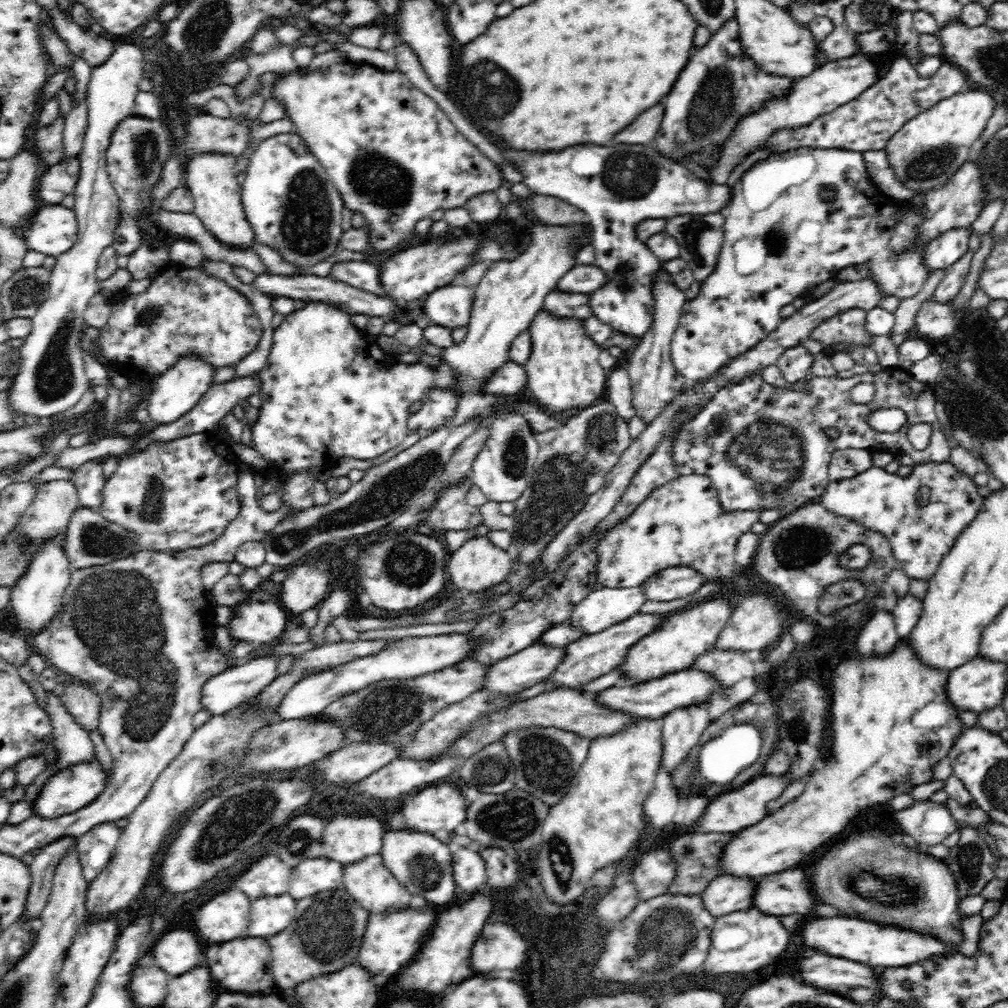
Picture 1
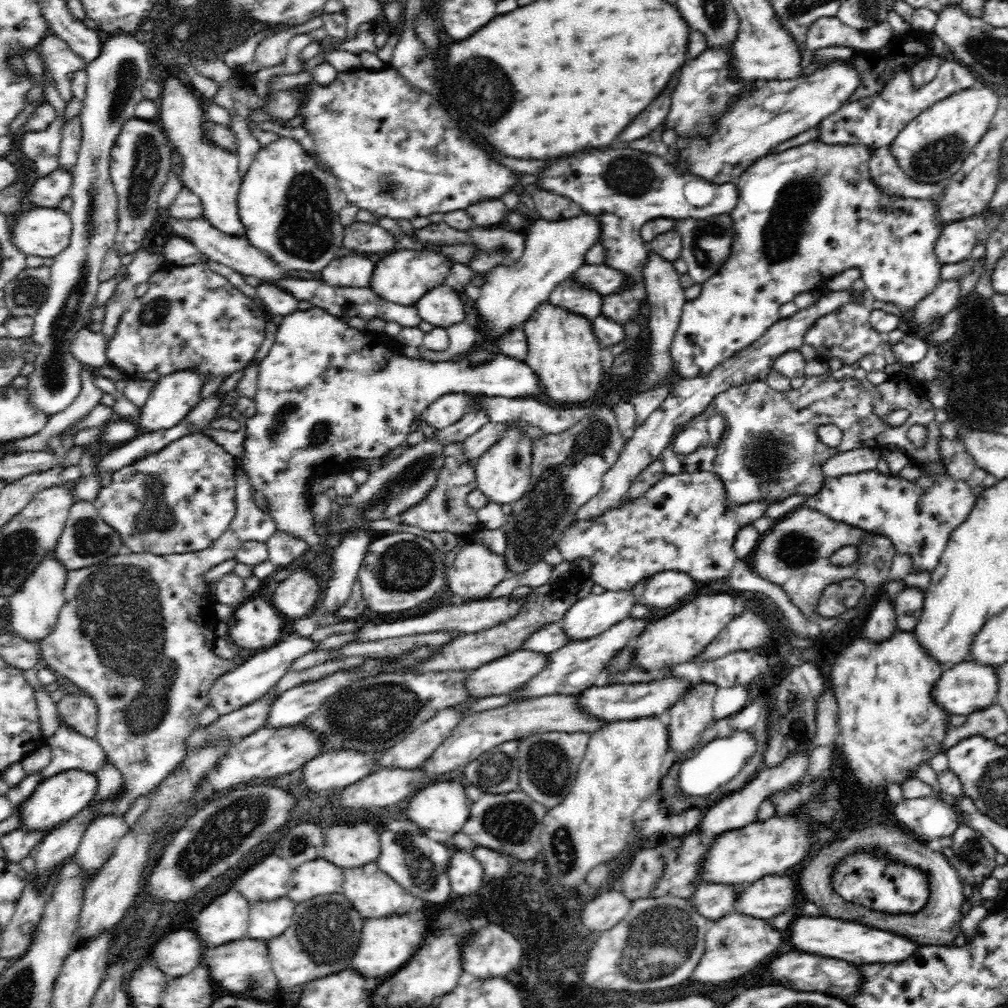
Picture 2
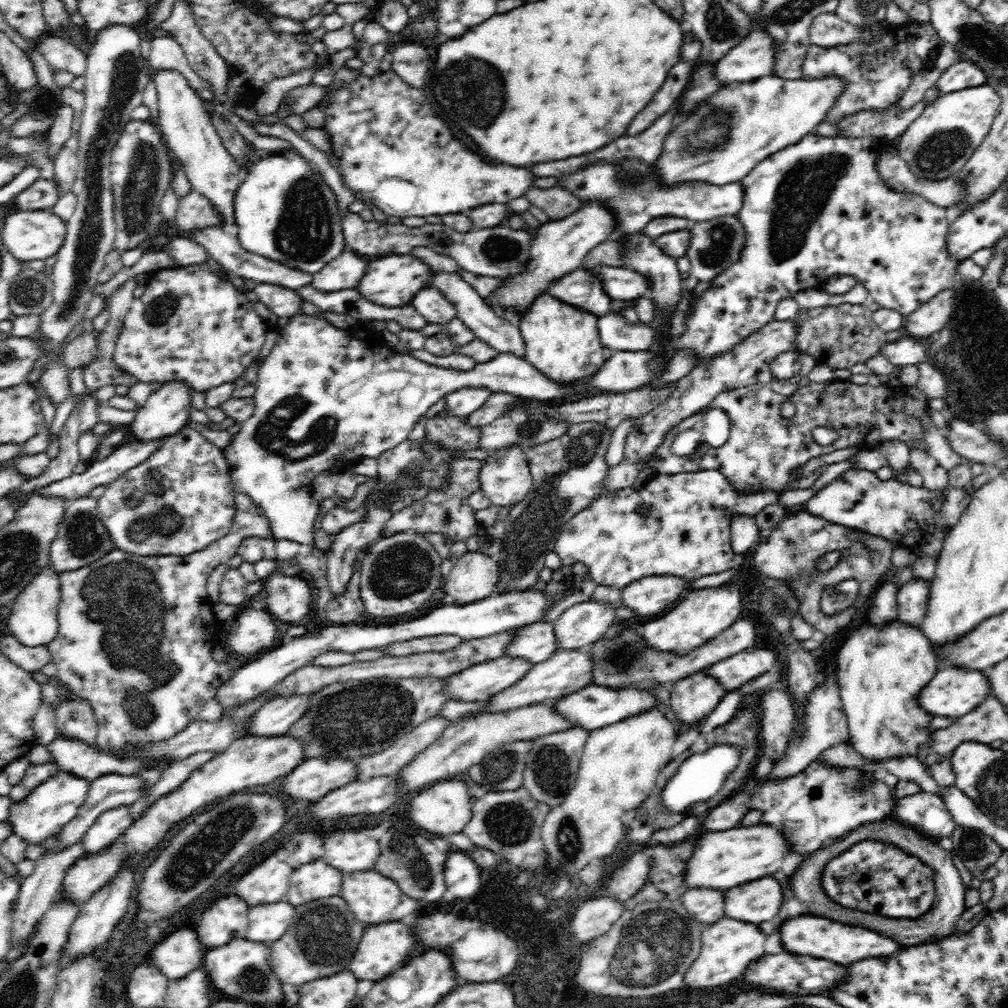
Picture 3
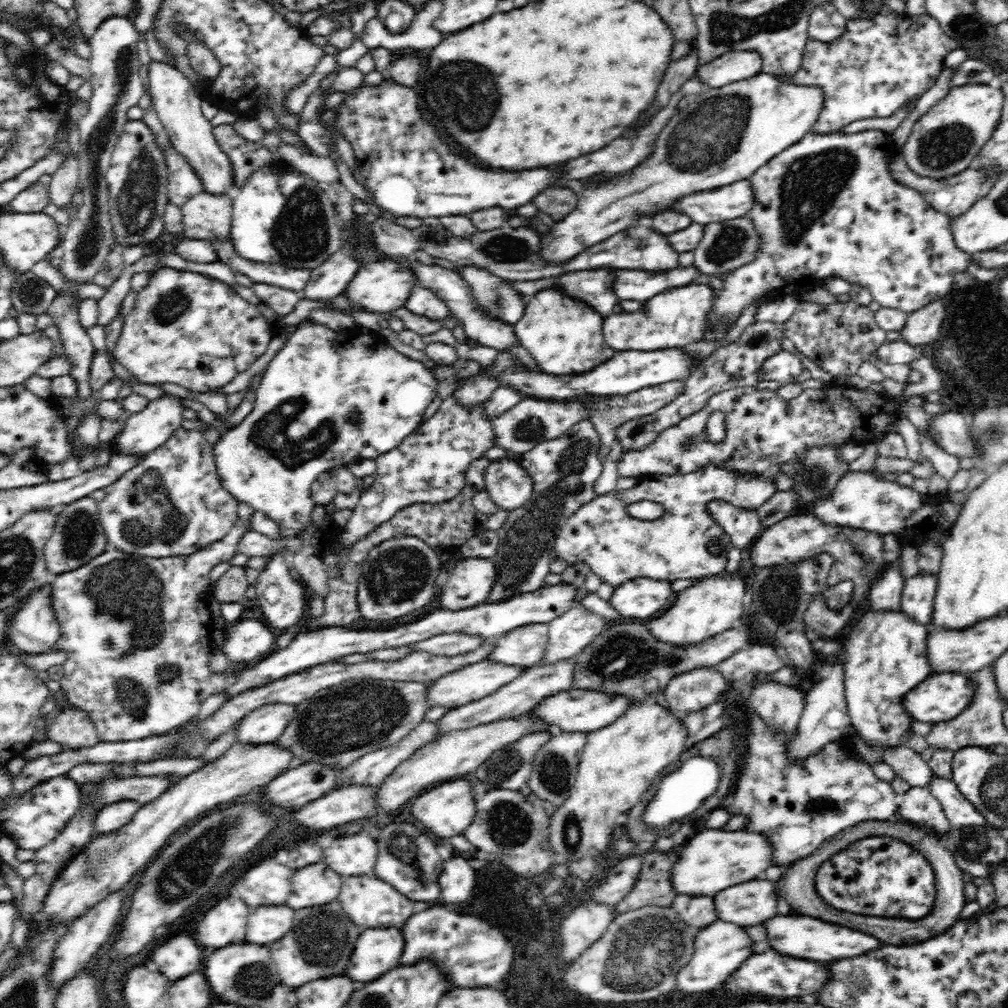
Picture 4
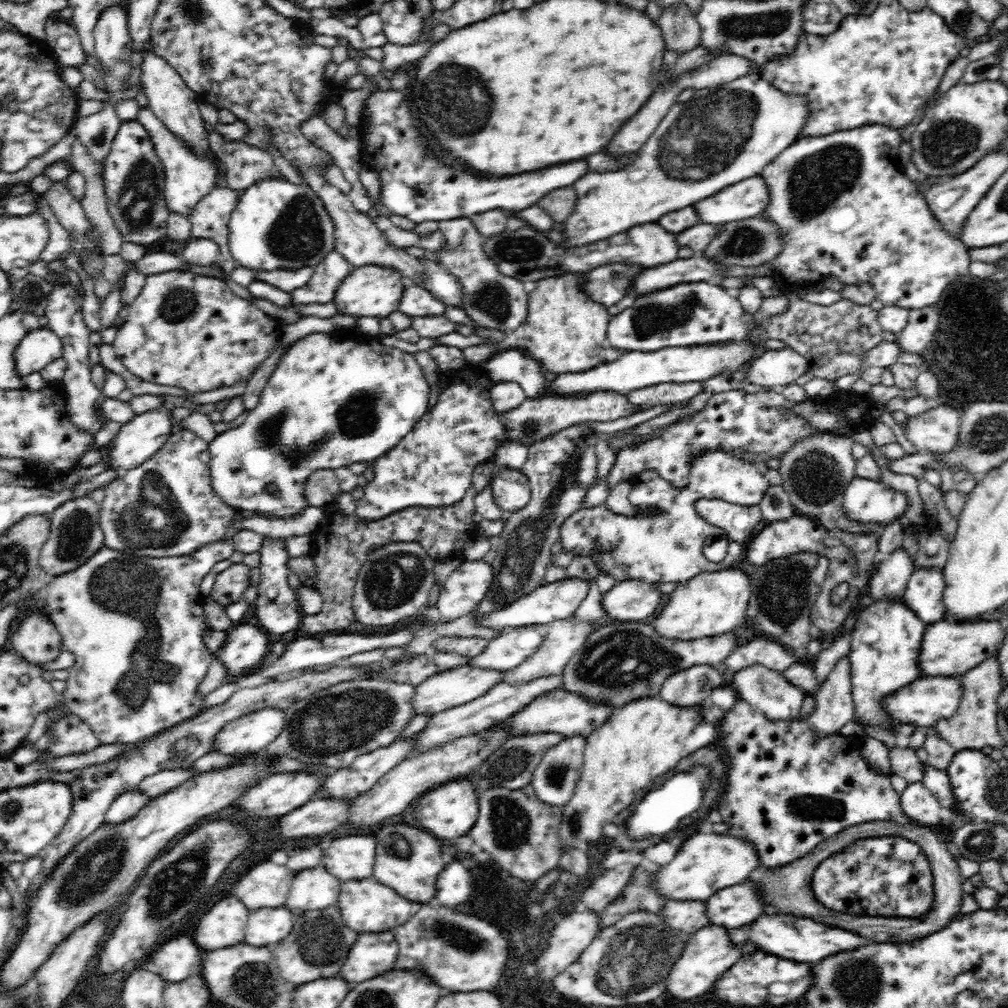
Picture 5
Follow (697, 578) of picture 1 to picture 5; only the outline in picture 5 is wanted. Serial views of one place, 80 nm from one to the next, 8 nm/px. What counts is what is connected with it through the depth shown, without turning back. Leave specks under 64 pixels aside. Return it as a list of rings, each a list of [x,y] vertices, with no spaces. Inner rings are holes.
[[[626,580],[602,595],[600,607],[609,623],[637,621],[652,616],[660,608],[660,593],[654,584]]]

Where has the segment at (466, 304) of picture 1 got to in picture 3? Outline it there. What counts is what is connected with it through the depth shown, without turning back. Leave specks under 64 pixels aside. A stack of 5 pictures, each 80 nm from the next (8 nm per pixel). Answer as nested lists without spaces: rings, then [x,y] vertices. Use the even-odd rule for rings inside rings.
[[[424,286],[409,304],[432,324],[447,323],[456,317],[452,303],[434,287]]]

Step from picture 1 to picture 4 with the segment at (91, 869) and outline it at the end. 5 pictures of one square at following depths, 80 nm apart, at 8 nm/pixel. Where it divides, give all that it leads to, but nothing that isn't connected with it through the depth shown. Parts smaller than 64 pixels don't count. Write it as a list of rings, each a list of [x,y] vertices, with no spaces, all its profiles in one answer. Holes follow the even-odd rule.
[[[129,798],[106,805],[97,814],[93,836],[98,836],[102,832],[114,832],[114,828],[120,828],[120,826],[128,824],[133,814],[142,806],[141,802]]]

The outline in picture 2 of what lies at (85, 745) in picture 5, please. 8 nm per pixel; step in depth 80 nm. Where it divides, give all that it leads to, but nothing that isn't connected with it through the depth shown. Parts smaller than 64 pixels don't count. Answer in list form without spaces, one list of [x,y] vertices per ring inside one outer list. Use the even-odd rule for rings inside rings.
[[[66,694],[57,702],[57,713],[59,714],[60,725],[82,734],[82,736],[94,739],[97,733],[97,708],[96,701],[86,694]]]

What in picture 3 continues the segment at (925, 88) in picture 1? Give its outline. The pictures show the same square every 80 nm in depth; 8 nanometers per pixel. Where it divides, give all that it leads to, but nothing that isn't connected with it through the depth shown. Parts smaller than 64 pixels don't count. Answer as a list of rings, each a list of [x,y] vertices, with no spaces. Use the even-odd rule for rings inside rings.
[[[960,60],[940,75],[937,86],[946,95],[970,86],[986,85],[987,80],[987,74],[977,64]],[[921,101],[912,110],[904,113],[899,110],[899,104],[884,113],[862,111],[847,116],[837,124],[838,130],[841,130],[839,136],[848,138],[875,136],[875,138],[884,139],[889,144],[900,132],[904,132],[925,108],[925,104]]]

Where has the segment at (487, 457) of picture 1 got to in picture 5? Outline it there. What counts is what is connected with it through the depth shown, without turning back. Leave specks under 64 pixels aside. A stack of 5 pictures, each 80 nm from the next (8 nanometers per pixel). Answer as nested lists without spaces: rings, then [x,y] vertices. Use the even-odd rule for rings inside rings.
[[[500,469],[492,477],[492,492],[496,505],[506,514],[518,512],[531,500],[527,477],[518,470]]]

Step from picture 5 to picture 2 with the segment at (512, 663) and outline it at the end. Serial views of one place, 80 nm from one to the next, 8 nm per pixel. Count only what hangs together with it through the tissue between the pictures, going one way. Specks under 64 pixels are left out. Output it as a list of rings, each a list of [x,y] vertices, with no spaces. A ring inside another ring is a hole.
[[[550,622],[550,624],[538,626],[538,630],[534,630],[530,636],[526,636],[526,640],[522,642],[520,649],[549,656],[551,652],[567,644],[568,637],[566,637],[564,631],[560,629],[560,624]]]

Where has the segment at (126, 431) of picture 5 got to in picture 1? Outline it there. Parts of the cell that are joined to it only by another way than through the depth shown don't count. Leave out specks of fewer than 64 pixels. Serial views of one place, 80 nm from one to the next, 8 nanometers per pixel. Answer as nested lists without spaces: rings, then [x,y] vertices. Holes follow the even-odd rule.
[[[196,355],[182,357],[164,374],[151,380],[149,396],[145,408],[151,421],[158,425],[167,425],[182,418],[189,410],[198,404],[202,395],[211,387],[215,370],[212,365],[204,362]]]

